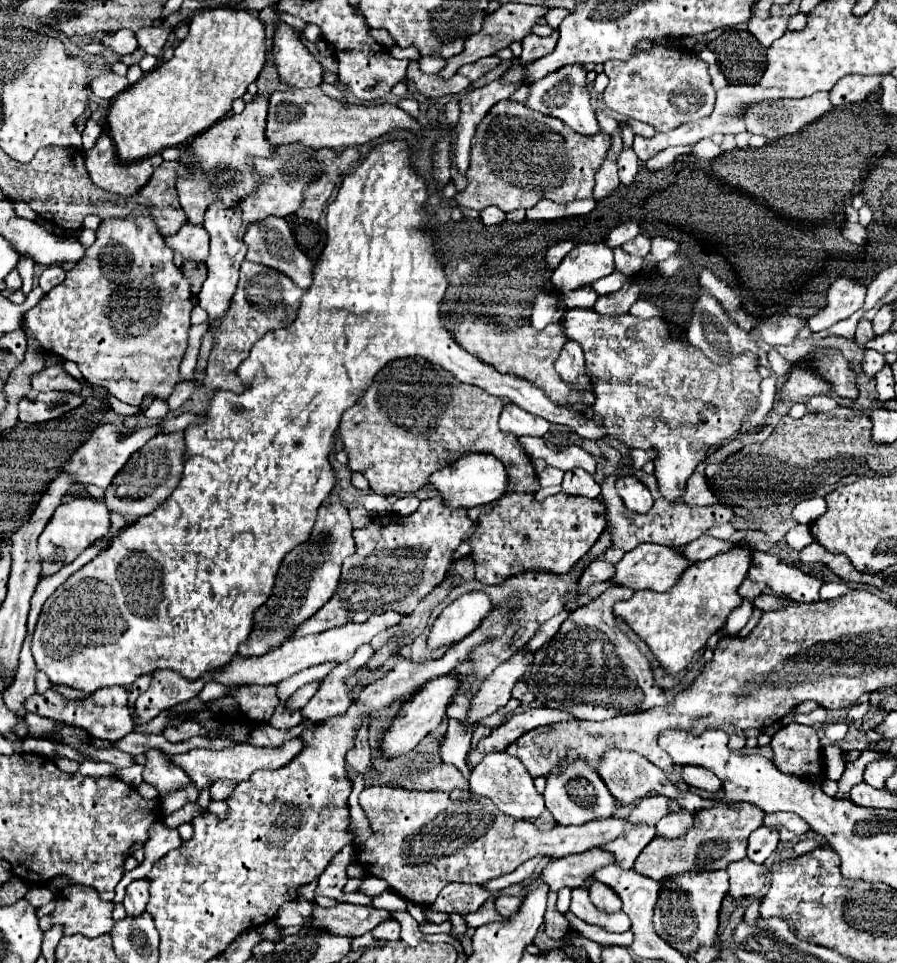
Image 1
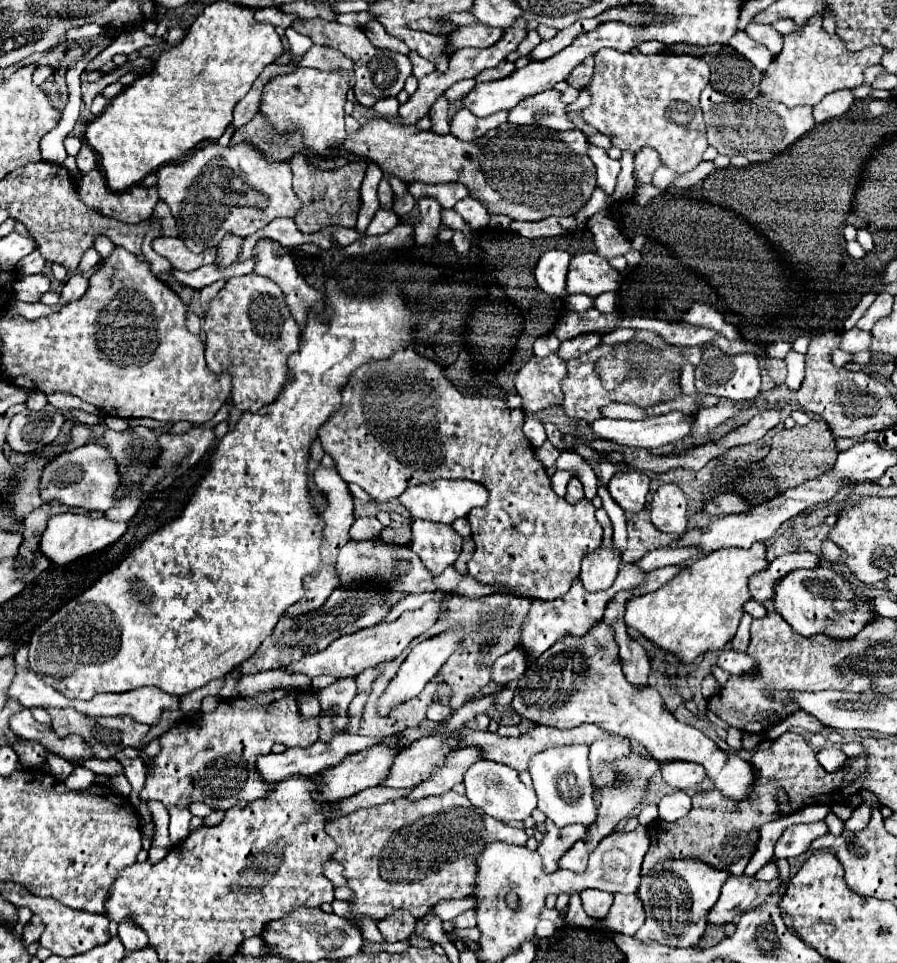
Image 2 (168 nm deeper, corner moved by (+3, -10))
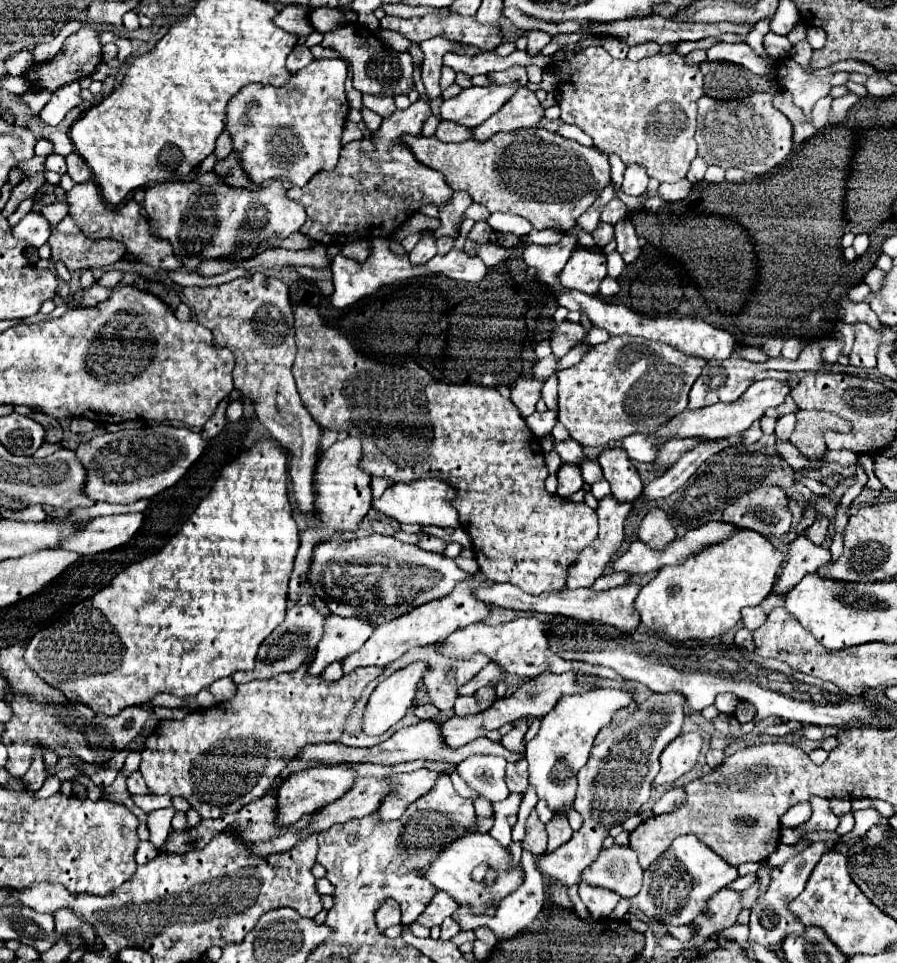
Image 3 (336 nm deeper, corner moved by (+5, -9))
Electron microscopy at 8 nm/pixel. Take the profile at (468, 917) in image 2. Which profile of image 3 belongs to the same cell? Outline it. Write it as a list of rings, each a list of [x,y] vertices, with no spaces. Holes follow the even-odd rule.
[[[447,917],[443,921],[443,925],[441,925],[441,941],[447,941],[447,939],[451,939],[457,933],[459,933],[459,925],[451,917]]]

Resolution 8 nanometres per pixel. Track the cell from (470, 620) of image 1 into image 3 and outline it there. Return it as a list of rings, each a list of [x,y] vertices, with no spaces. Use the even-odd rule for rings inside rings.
[[[411,663],[375,687],[363,713],[365,735],[383,735],[405,717],[407,709],[413,705],[423,669],[425,663]]]

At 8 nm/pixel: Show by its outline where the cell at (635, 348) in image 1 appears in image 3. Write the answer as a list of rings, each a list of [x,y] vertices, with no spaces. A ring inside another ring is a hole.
[[[651,509],[639,525],[637,539],[655,551],[661,551],[675,539],[675,525],[667,513],[661,509]]]

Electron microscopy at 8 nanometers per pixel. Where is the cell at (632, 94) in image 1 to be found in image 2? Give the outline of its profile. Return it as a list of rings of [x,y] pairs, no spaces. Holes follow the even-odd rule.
[[[603,48],[595,54],[595,72],[589,84],[589,92],[593,96],[593,104],[581,112],[583,120],[597,128],[601,134],[611,136],[613,146],[621,150],[637,152],[643,146],[651,146],[661,154],[663,164],[671,166],[677,172],[689,172],[699,162],[707,148],[705,138],[705,122],[703,112],[699,108],[699,94],[709,84],[709,68],[701,58],[695,56],[677,56],[677,54],[625,54],[615,52],[611,48]]]

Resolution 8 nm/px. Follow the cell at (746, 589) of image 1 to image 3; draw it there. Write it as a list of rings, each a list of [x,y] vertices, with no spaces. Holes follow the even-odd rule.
[[[797,537],[789,545],[789,561],[783,567],[779,583],[775,585],[775,593],[783,593],[793,589],[807,573],[815,573],[823,563],[831,561],[831,553],[825,545],[815,545],[805,537]]]

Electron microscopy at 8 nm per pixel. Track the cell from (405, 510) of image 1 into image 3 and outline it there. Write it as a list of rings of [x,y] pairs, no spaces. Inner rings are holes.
[[[417,479],[411,483],[393,483],[385,489],[381,499],[373,501],[373,509],[381,517],[395,519],[397,523],[419,523],[419,525],[435,525],[435,527],[457,527],[457,511],[451,505],[457,497],[455,491],[441,479]]]

